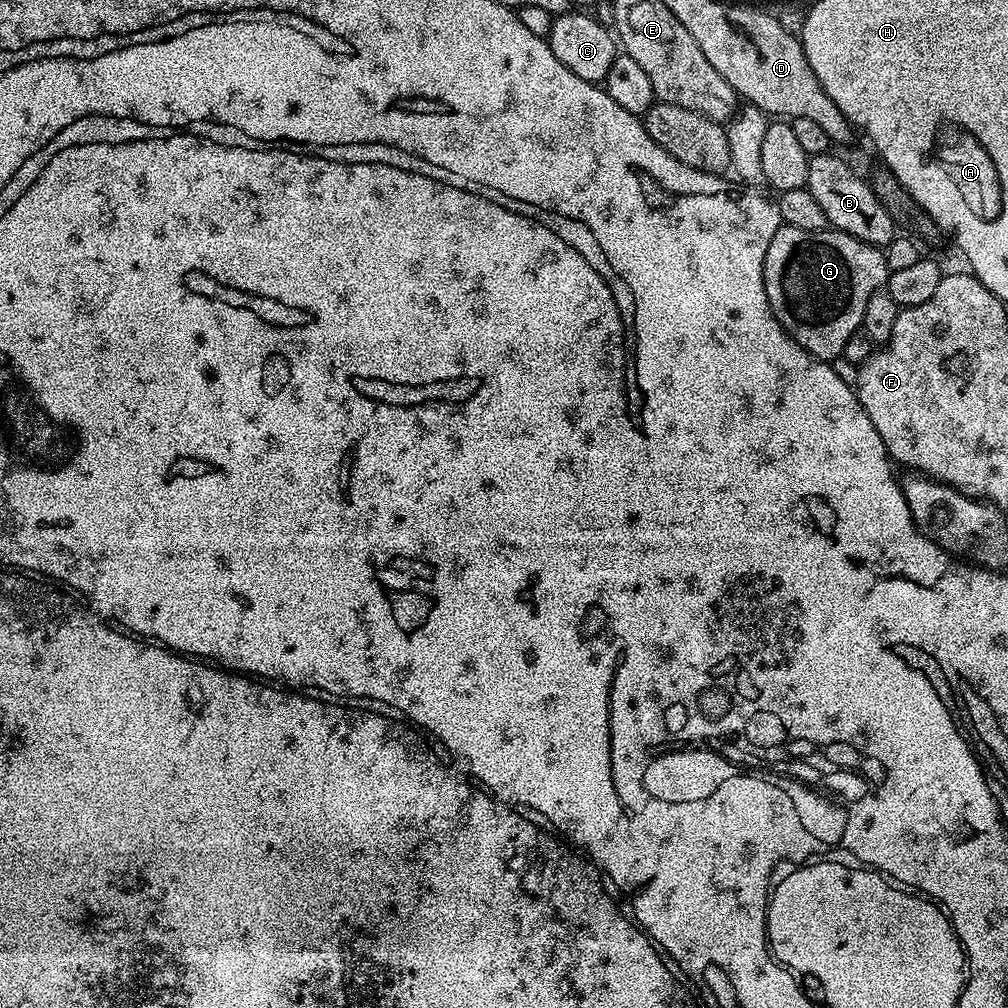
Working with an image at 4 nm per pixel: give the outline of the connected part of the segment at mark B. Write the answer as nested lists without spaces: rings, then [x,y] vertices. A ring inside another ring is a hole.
[[[831,151],[808,161],[808,189],[825,212],[829,225],[837,232],[845,232],[867,244],[887,246],[898,229],[885,204],[874,194],[871,183],[863,180],[840,156]]]

